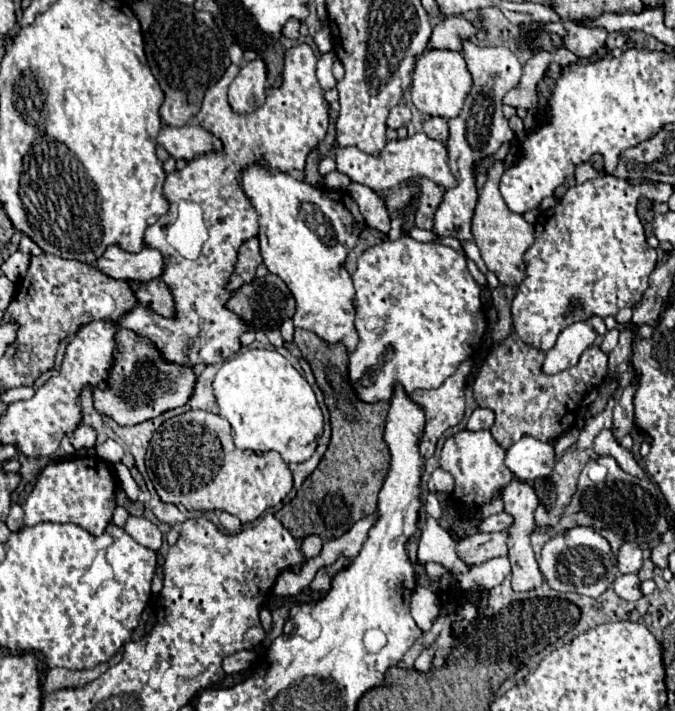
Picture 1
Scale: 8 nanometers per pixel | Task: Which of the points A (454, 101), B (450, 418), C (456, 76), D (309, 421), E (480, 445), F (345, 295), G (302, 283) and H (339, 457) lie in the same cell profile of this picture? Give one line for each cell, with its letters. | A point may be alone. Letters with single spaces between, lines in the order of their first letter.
A C
B
D
E
F G
H

